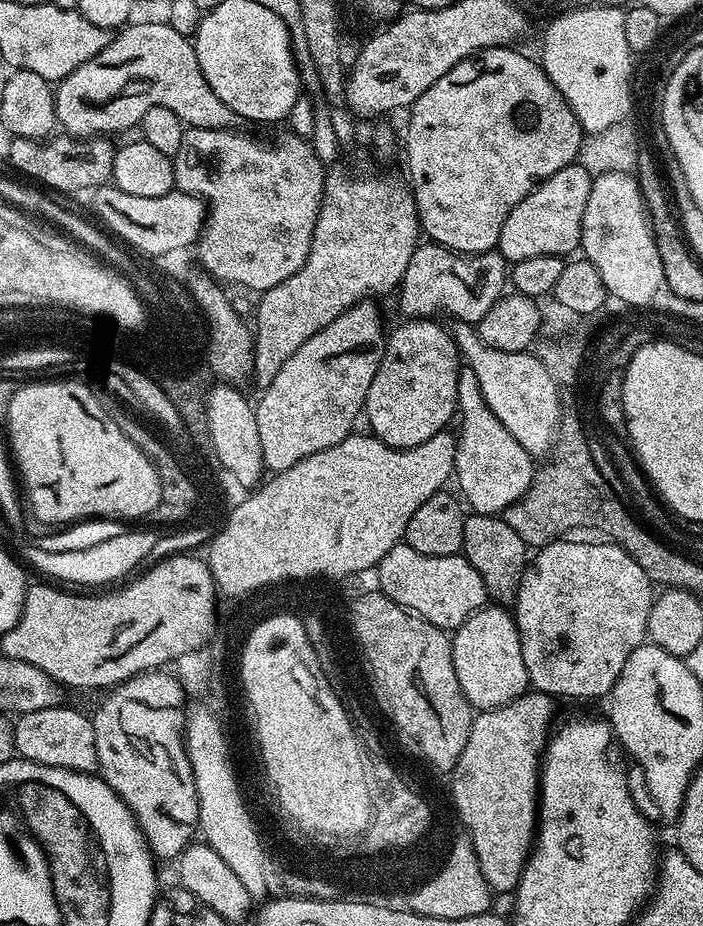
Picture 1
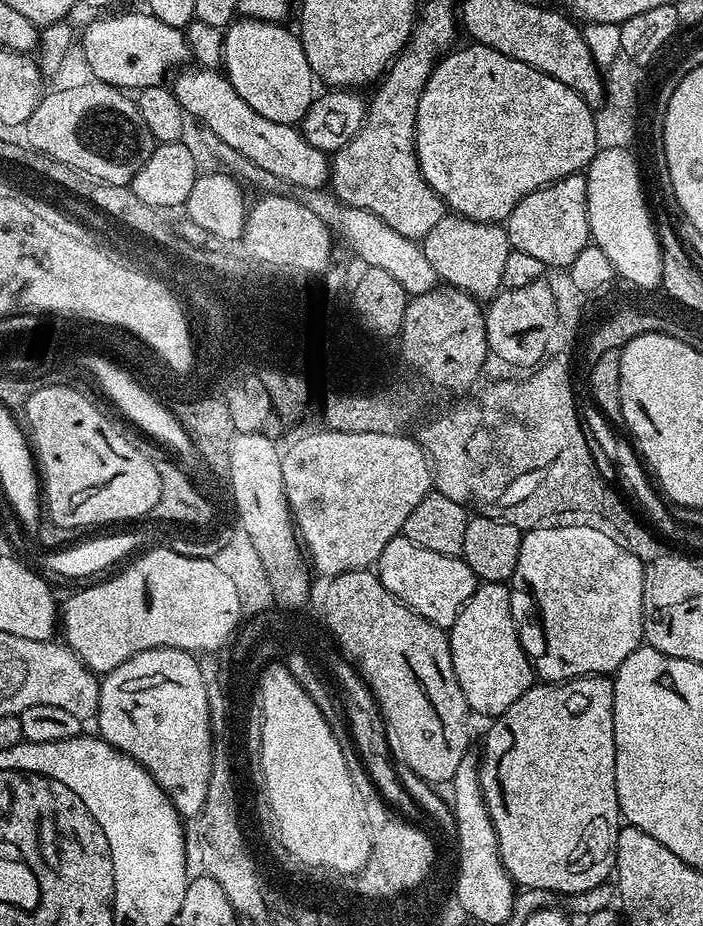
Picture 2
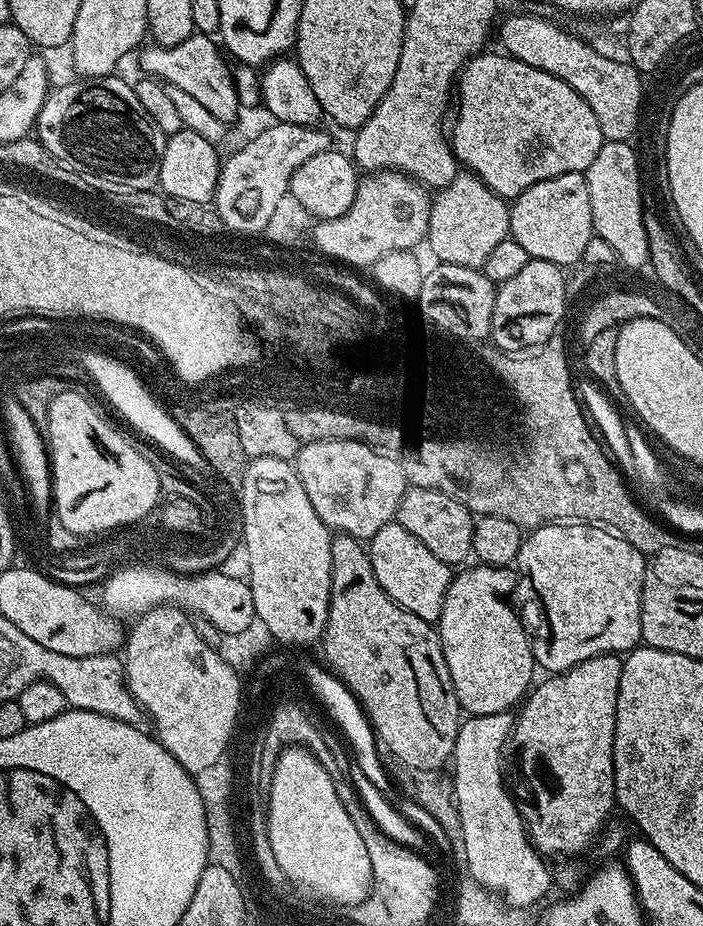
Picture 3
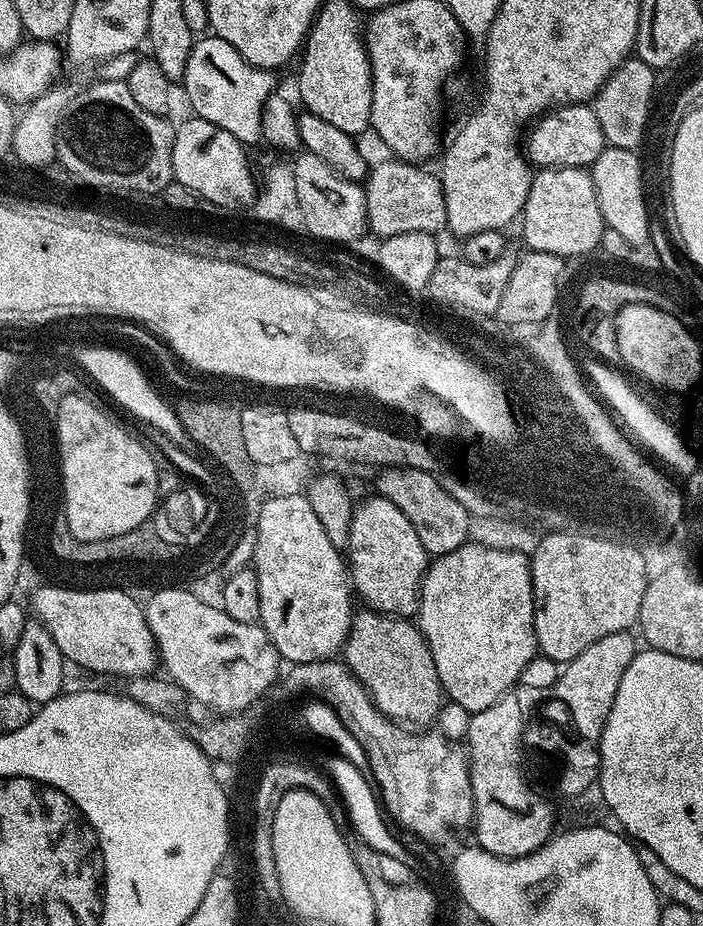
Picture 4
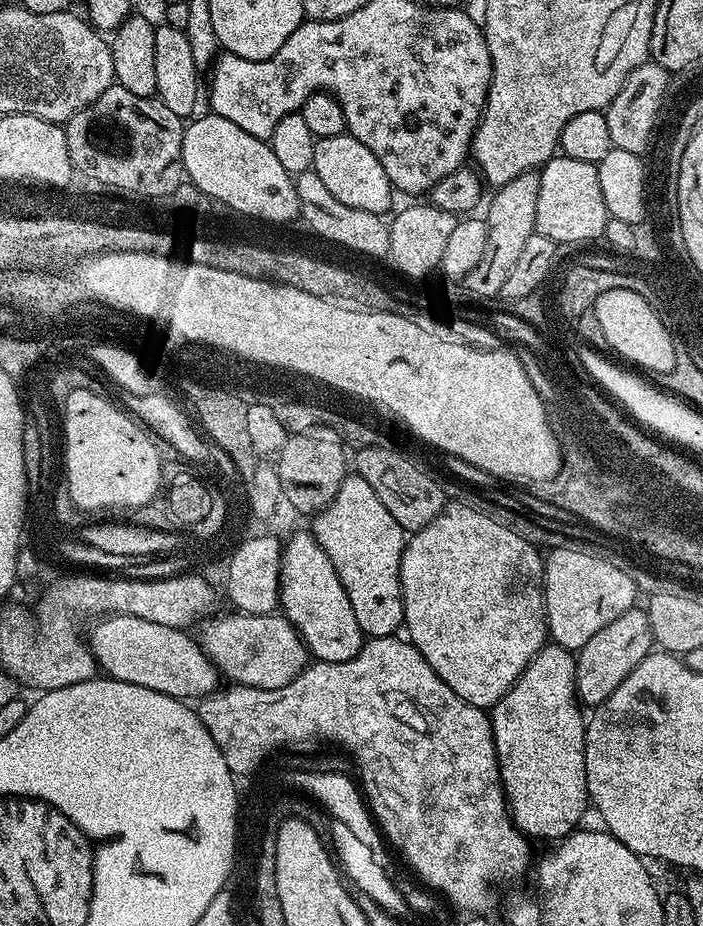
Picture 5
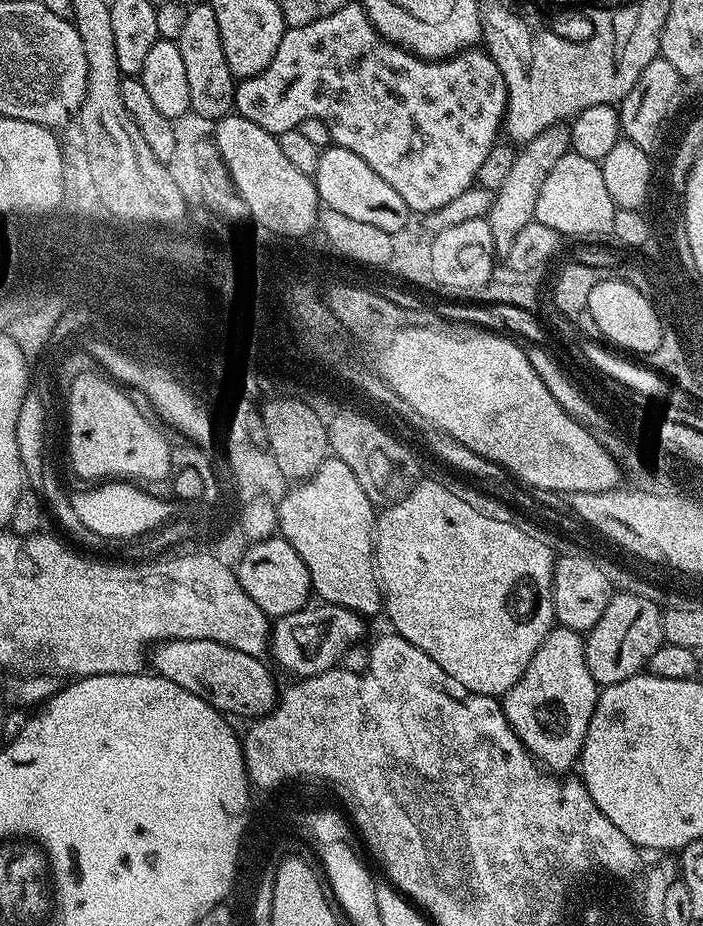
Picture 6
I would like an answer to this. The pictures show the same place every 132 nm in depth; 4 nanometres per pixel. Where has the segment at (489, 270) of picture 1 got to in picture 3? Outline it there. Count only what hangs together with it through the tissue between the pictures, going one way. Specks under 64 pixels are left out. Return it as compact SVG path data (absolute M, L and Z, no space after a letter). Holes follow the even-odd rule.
M458 174L450 186L435 193L432 201L432 213L430 214L430 226L426 237L427 247L432 247L432 252L437 256L439 263L444 266L455 266L457 268L483 269L486 257L490 250L498 246L498 242L509 239L508 213L509 205L505 197L493 192L474 174Z

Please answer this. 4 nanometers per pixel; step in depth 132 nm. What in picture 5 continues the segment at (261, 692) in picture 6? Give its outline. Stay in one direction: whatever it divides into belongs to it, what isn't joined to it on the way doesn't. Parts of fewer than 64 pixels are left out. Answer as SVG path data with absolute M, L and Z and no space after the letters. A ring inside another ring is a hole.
M115 614L105 615L93 624L96 625L92 628L92 640L90 636L92 656L113 680L146 686L146 690L158 690L158 694L185 702L208 696L221 687L222 677L212 659L183 628L158 626L158 622L146 622L146 618Z

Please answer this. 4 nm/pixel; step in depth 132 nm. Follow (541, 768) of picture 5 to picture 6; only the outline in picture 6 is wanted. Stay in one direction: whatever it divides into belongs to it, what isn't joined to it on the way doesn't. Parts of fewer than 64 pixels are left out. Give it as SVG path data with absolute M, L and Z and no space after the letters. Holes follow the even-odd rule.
M553 627L542 646L538 646L534 658L530 658L530 666L526 666L522 678L518 678L515 686L502 697L506 718L520 741L528 748L528 753L535 756L545 769L556 774L567 773L564 771L579 761L586 730L596 709L596 699L601 693L596 680L590 674L590 666L586 666L584 641L585 637L572 628Z

